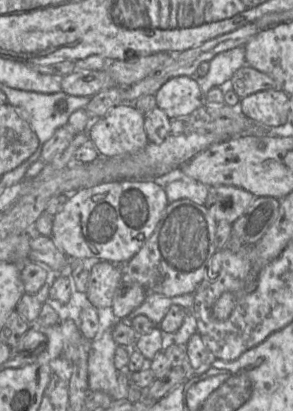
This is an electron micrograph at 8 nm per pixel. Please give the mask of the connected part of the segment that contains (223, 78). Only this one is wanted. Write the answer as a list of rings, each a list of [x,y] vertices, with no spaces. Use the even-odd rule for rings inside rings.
[[[238,46],[217,54],[210,61],[208,73],[203,77],[194,77],[204,96],[213,87],[229,83],[233,74],[245,63],[245,47]]]

